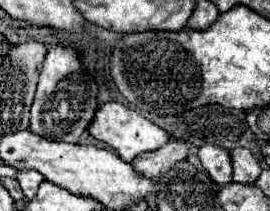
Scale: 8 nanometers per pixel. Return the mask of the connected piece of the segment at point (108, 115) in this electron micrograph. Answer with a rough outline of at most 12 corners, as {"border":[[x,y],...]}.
{"border":[[105,102],[89,134],[125,162],[169,134],[121,102]]}

